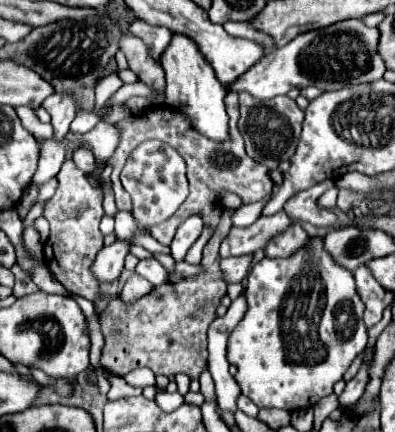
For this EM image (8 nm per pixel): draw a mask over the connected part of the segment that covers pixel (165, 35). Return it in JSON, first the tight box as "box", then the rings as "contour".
{"box":[130,20,172,58],"contour":[[[144,20],[132,22],[132,24],[130,24],[130,32],[132,32],[134,36],[138,36],[138,38],[144,40],[144,44],[150,48],[150,54],[152,54],[154,58],[160,58],[160,54],[164,52],[164,48],[168,46],[168,42],[170,42],[170,38],[172,38],[172,36],[170,36],[170,30],[160,28],[160,26],[152,26],[152,24],[144,22]]]}

